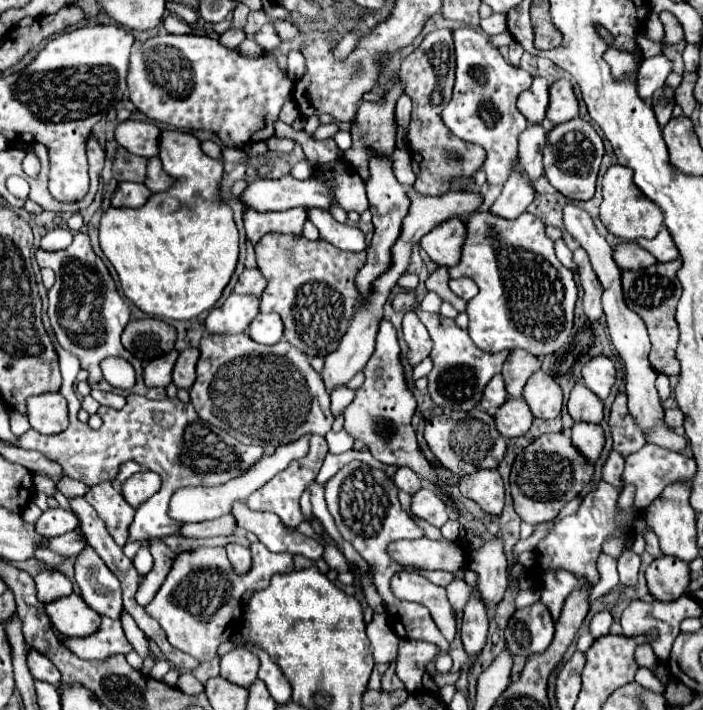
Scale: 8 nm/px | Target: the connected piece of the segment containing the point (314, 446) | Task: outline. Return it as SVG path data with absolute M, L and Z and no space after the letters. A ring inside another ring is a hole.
M312 435L310 437L310 451L308 451L308 455L302 457L302 459L298 459L298 461L292 461L284 471L280 471L266 485L262 485L258 491L254 491L248 497L248 507L252 511L270 511L270 513L276 513L284 521L284 525L296 529L304 521L304 517L300 513L298 501L300 501L304 489L316 479L316 475L318 475L318 471L322 467L322 461L326 457L326 453L328 453L328 447L326 447L324 437L322 435Z

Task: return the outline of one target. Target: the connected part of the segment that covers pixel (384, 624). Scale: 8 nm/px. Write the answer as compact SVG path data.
M374 615L368 623L368 637L374 649L376 663L392 663L396 659L400 637L392 631L386 615Z

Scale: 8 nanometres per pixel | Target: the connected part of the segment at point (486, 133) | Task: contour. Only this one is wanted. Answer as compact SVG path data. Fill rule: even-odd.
M456 29L456 85L450 103L442 111L446 127L460 139L482 145L488 153L484 171L488 183L502 185L508 179L510 163L518 153L518 137L528 127L526 117L516 109L516 97L530 87L532 75L504 61L500 51L474 29Z

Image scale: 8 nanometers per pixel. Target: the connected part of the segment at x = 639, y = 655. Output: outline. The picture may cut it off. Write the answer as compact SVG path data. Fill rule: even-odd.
M640 645L636 649L636 663L638 663L638 667L648 667L652 673L656 673L658 659L656 659L654 651L648 645Z

